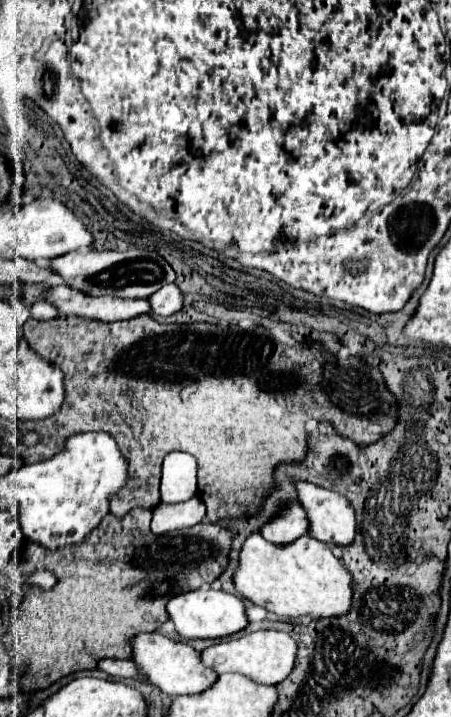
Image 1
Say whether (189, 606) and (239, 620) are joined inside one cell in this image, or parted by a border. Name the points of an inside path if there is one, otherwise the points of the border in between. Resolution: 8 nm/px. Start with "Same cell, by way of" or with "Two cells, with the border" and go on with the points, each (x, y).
Same cell, by way of (214, 607)

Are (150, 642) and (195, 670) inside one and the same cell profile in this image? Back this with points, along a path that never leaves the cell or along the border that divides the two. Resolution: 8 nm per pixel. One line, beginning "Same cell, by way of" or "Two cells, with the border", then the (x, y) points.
Same cell, by way of (168, 661)

